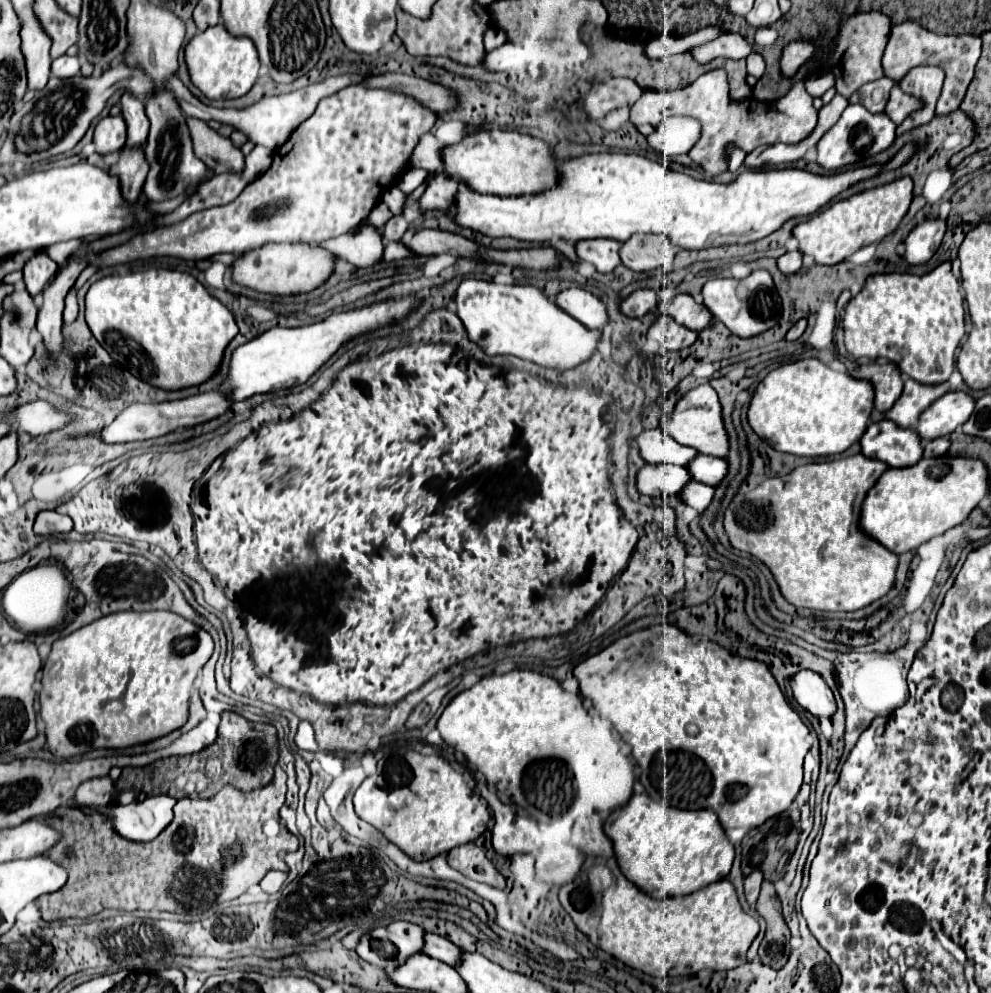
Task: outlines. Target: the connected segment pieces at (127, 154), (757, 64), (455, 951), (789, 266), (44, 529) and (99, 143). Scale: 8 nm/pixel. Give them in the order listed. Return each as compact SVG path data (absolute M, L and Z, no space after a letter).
M124 147L118 163L110 167L110 175L116 175L120 179L122 197L130 203L136 203L140 199L142 183L148 175L148 163L144 159L144 151L126 151Z
M750 53L748 57L746 57L746 63L748 63L748 75L754 75L754 77L762 77L764 75L764 59L762 59L762 55L758 55L758 53Z
M426 933L426 935L424 935L422 953L428 955L428 957L434 957L434 959L438 959L438 961L444 961L444 963L448 963L448 965L454 965L454 963L458 963L458 955L462 953L462 949L456 947L454 943L450 943L448 939L440 937L440 935Z
M790 251L790 253L784 253L782 257L778 257L778 269L784 275L792 275L792 273L800 271L800 267L802 267L800 251Z
M40 511L34 523L34 533L38 535L56 535L72 529L72 519L68 515L60 515L56 511Z
M122 115L118 117L104 117L94 129L94 143L96 151L102 155L108 155L116 149L122 149L126 143L126 121Z

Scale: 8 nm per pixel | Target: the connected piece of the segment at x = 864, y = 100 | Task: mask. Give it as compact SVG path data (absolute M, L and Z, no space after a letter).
M882 77L878 81L866 83L864 87L860 87L850 97L850 103L862 103L870 113L882 113L884 111L884 95L890 93L894 83L896 81L890 79L890 77Z

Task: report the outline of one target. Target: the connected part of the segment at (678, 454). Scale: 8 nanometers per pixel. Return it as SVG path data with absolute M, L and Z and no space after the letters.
M660 427L642 431L636 441L640 447L640 455L646 463L674 463L688 467L690 461L698 455L694 447L680 445L670 435L666 435Z

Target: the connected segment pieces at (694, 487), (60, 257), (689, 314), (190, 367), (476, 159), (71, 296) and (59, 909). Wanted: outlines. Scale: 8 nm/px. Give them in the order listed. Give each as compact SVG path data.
M694 481L690 487L686 487L686 491L680 497L686 505L694 507L698 513L704 513L714 499L714 487Z
M66 241L66 243L58 243L58 245L50 245L50 247L44 247L40 251L44 251L50 259L54 259L58 265L64 265L68 255L78 251L84 243L82 241Z
M678 295L670 301L662 301L660 311L670 315L676 323L680 323L684 327L690 327L696 333L714 325L712 313L704 305L696 303L690 295Z
M162 267L96 281L86 293L86 323L114 361L162 389L204 383L218 369L226 345L238 335L234 315L200 281L190 273Z
M476 131L458 143L442 149L444 173L478 193L492 195L526 195L546 191L556 183L556 161L550 147L532 135L518 131Z
M76 289L66 295L66 309L64 309L64 323L74 323L78 317L78 299L76 299Z
M276 765L274 779L260 789L244 793L234 785L224 785L220 793L210 799L180 799L174 805L174 819L172 823L150 843L136 843L122 839L108 823L94 821L94 811L90 809L70 809L66 805L58 807L58 811L36 817L52 827L62 831L62 843L50 851L50 857L56 863L62 863L68 869L68 883L56 893L42 895L38 899L42 917L46 921L64 919L64 917L90 917L104 909L122 909L122 911L136 911L136 909L160 909L172 913L202 913L210 909L214 903L230 901L246 893L252 885L258 885L268 871L288 871L284 863L284 853L298 849L298 839L288 831L280 831L276 837L266 837L262 827L268 819L278 819L278 811L284 803L286 795L286 771Z

